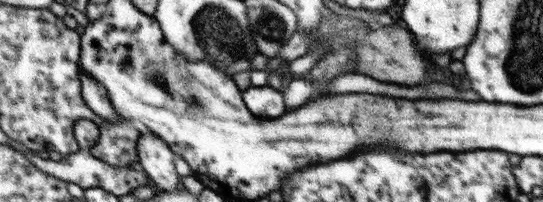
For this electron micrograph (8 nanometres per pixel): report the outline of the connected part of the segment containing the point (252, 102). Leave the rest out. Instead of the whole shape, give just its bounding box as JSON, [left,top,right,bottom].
[242,85,288,119]

